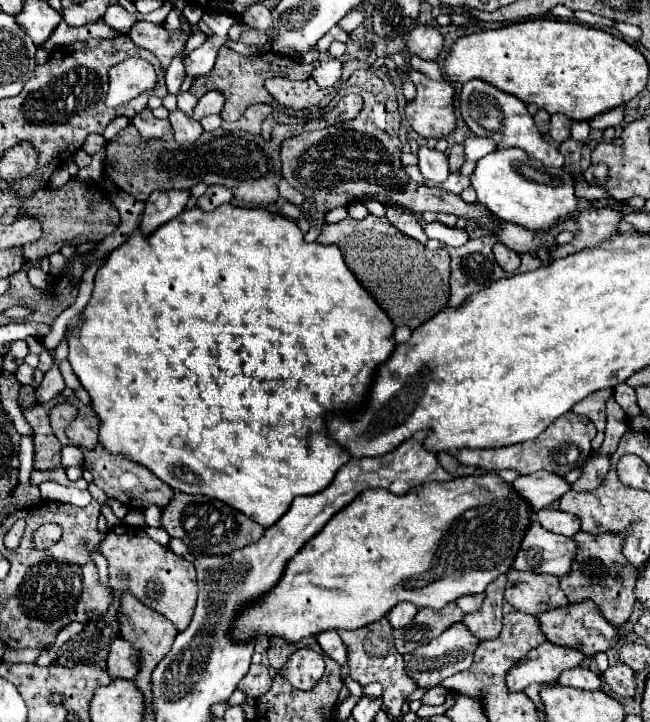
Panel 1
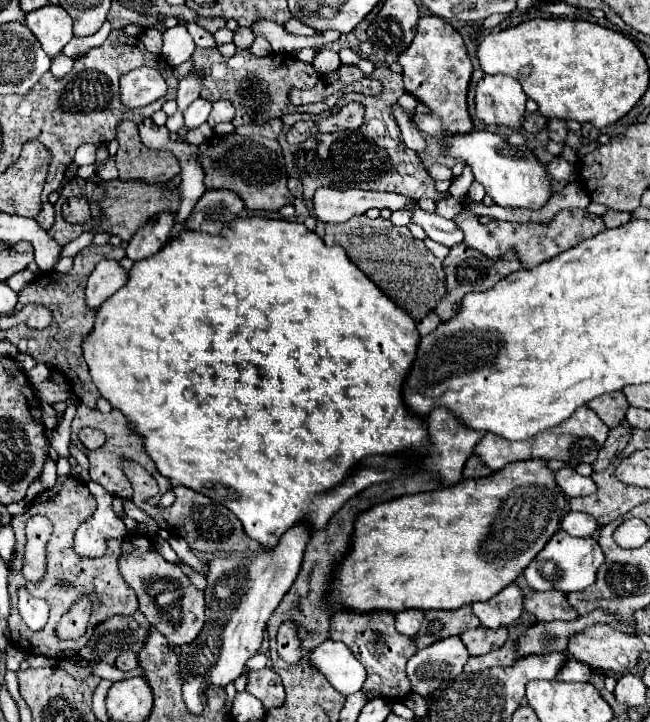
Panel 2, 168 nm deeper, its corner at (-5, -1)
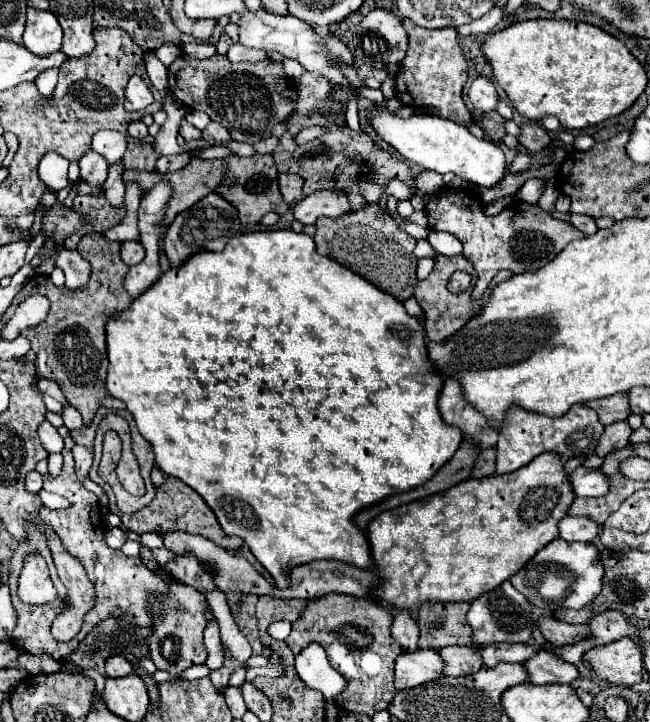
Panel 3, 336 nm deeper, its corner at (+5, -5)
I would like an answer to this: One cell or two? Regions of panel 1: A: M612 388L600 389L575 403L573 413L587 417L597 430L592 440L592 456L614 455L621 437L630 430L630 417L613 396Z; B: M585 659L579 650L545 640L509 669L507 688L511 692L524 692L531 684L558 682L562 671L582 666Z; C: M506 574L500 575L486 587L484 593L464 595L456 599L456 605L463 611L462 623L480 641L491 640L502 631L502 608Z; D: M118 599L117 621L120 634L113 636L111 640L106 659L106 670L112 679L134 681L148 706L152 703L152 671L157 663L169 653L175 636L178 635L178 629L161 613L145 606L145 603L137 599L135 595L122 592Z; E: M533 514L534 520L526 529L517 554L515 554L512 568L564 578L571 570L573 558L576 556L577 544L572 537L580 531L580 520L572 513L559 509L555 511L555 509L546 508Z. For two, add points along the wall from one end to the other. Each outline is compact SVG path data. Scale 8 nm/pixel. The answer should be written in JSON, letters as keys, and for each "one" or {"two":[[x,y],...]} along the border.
{"A":{"two":[[612,395],[605,402],[605,425],[602,442],[598,448],[592,451]]},"B":"one","C":{"two":[[485,592],[480,607],[477,610],[464,614]]},"D":{"two":[[119,635],[137,651],[140,657],[140,664],[134,680]]},"E":{"two":[[534,520],[552,532],[571,537]]}}

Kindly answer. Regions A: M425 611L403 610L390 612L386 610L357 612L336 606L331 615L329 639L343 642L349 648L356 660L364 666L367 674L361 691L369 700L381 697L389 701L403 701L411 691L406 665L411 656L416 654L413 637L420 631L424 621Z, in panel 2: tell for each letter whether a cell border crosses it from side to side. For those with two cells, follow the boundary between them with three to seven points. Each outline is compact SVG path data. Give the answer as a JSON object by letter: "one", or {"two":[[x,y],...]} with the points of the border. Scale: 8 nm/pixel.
{"A":{"two":[[395,613],[394,626],[403,635],[408,635],[412,638]]}}

